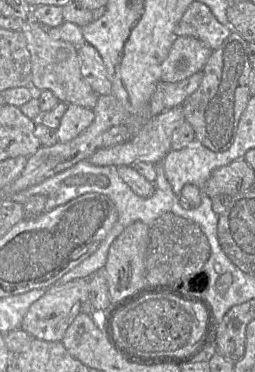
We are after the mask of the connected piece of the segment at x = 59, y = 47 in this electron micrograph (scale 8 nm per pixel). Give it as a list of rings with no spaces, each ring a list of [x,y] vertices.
[[[25,20],[21,26],[31,57],[32,82],[31,88],[35,91],[50,90],[60,102],[76,104],[93,109],[99,95],[83,79],[80,70],[78,47],[63,40],[51,38],[46,29],[35,20]]]

